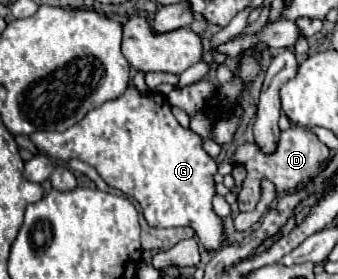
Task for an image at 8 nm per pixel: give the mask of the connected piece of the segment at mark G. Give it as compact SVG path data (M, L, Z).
M130 84L120 98L90 110L72 128L64 132L34 132L30 140L52 158L62 162L80 158L94 166L108 186L138 200L152 228L192 226L206 250L220 248L222 218L212 210L216 160L204 152L196 132L178 124L164 94L142 94Z

